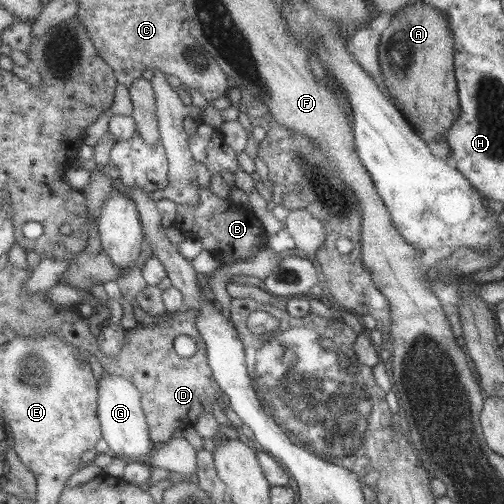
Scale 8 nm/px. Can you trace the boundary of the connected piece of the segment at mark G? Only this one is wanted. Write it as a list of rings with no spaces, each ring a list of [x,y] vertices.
[[[103,372],[97,380],[99,392],[96,412],[100,419],[100,432],[109,447],[109,454],[123,457],[128,461],[139,461],[149,456],[153,444],[149,439],[140,401],[140,392],[125,377]]]

